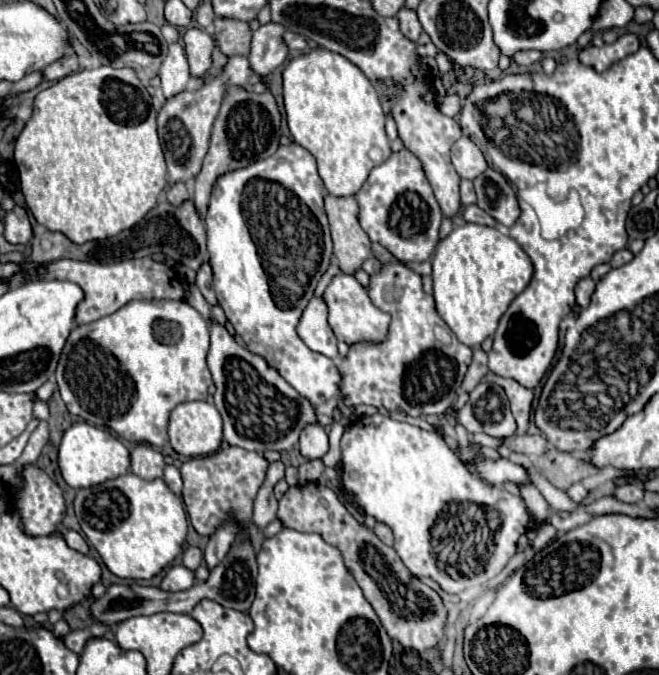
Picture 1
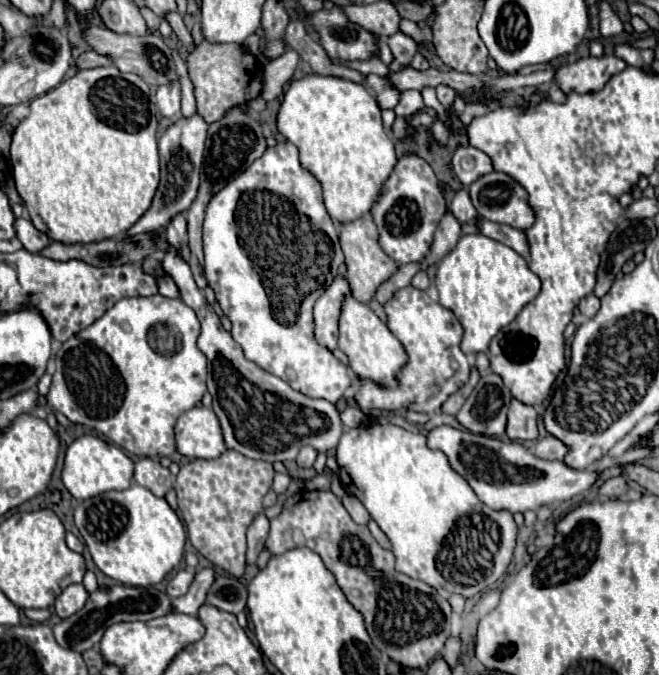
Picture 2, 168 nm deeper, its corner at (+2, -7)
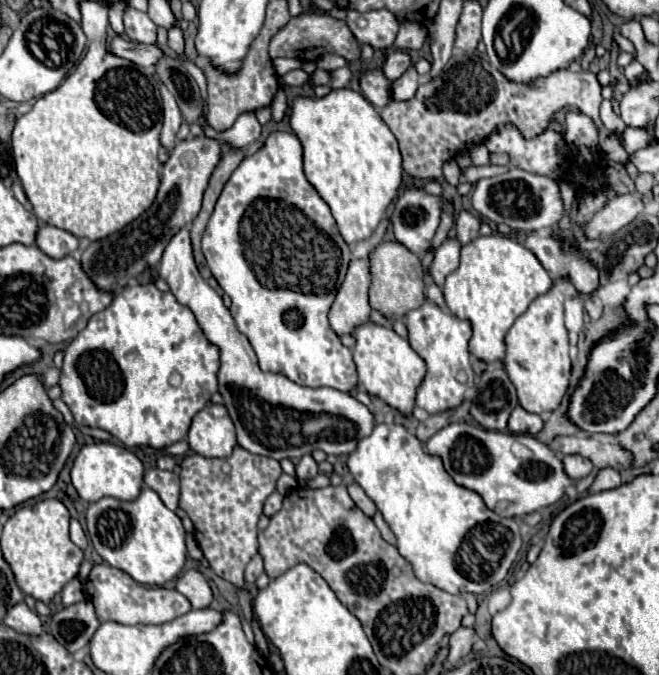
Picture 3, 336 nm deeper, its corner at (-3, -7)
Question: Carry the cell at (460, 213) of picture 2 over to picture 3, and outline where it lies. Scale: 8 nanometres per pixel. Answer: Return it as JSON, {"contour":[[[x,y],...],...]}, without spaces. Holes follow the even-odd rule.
{"contour":[[[459,212],[455,218],[455,230],[457,230],[457,240],[461,246],[473,242],[479,236],[479,220],[471,216],[469,212]]]}

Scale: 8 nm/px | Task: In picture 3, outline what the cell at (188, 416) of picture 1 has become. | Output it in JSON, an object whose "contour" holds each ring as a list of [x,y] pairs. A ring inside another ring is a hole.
{"contour":[[[207,404],[191,422],[189,446],[207,458],[227,458],[237,444],[233,420],[223,404]]]}

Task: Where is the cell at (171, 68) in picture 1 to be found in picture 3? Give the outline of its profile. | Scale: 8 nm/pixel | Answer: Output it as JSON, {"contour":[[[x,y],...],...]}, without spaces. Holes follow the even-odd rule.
{"contour":[[[165,86],[161,88],[161,96],[163,96],[163,114],[165,114],[163,130],[161,130],[161,144],[165,150],[171,150],[175,146],[175,136],[177,136],[177,130],[179,130],[183,118],[181,118],[177,102],[173,100],[171,92]]]}

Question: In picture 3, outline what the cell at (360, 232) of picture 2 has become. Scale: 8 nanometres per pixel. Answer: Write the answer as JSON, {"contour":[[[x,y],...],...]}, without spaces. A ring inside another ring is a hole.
{"contour":[[[383,242],[377,246],[373,254],[369,254],[369,260],[371,260],[371,274],[373,274],[369,304],[373,310],[393,320],[395,316],[405,318],[409,310],[419,308],[425,302],[425,272],[421,260],[413,252],[409,252],[403,244]]]}

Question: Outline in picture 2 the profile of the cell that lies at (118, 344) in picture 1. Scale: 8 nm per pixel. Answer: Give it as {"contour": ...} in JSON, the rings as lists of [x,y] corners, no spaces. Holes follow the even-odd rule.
{"contour":[[[124,298],[116,302],[100,320],[66,340],[54,356],[56,372],[46,396],[48,406],[62,412],[70,422],[88,426],[104,434],[120,448],[136,456],[162,458],[176,450],[174,424],[180,414],[194,408],[207,391],[208,360],[198,348],[200,322],[182,300],[164,298]]]}

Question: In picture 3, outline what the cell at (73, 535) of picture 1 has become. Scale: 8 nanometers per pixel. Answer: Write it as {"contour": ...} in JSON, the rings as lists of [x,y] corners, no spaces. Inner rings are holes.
{"contour":[[[71,520],[71,540],[73,540],[81,550],[85,550],[85,546],[88,546],[87,536],[85,536],[85,532],[83,532],[83,528],[81,528],[81,524],[79,524],[77,520]]]}

